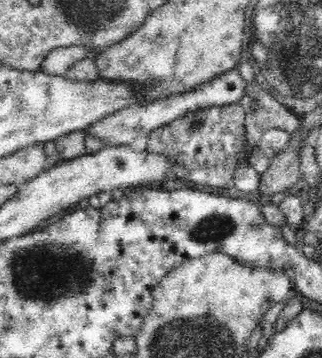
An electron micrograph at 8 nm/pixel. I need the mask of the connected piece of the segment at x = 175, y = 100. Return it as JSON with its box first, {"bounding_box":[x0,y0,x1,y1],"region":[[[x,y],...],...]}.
{"bounding_box":[84,67,247,146],"region":[[[234,67],[217,75],[214,79],[198,85],[192,91],[169,95],[167,98],[154,100],[149,104],[135,104],[131,107],[118,109],[118,111],[104,117],[101,121],[90,125],[84,131],[86,134],[99,139],[104,146],[129,145],[134,139],[138,139],[142,135],[148,135],[154,129],[168,125],[168,123],[175,121],[178,117],[183,117],[186,113],[206,109],[211,106],[240,103],[246,89],[246,84],[247,81],[242,77],[237,68]]]}

